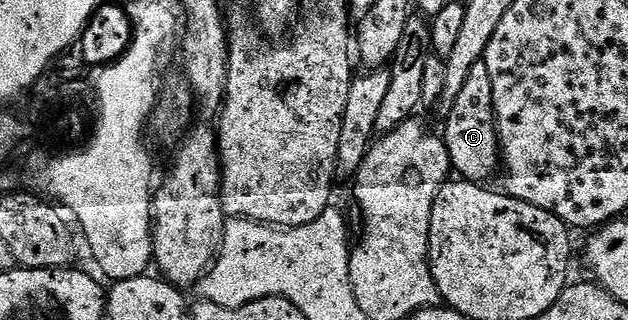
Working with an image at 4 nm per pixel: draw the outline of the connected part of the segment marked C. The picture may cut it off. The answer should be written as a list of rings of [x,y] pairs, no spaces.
[[[486,60],[473,63],[473,67],[469,67],[469,79],[465,79],[465,87],[457,91],[450,104],[447,126],[441,130],[441,136],[449,151],[452,170],[464,181],[490,182],[490,177],[495,172],[500,172],[501,154],[499,128],[495,122],[493,107],[493,79],[489,79]]]

